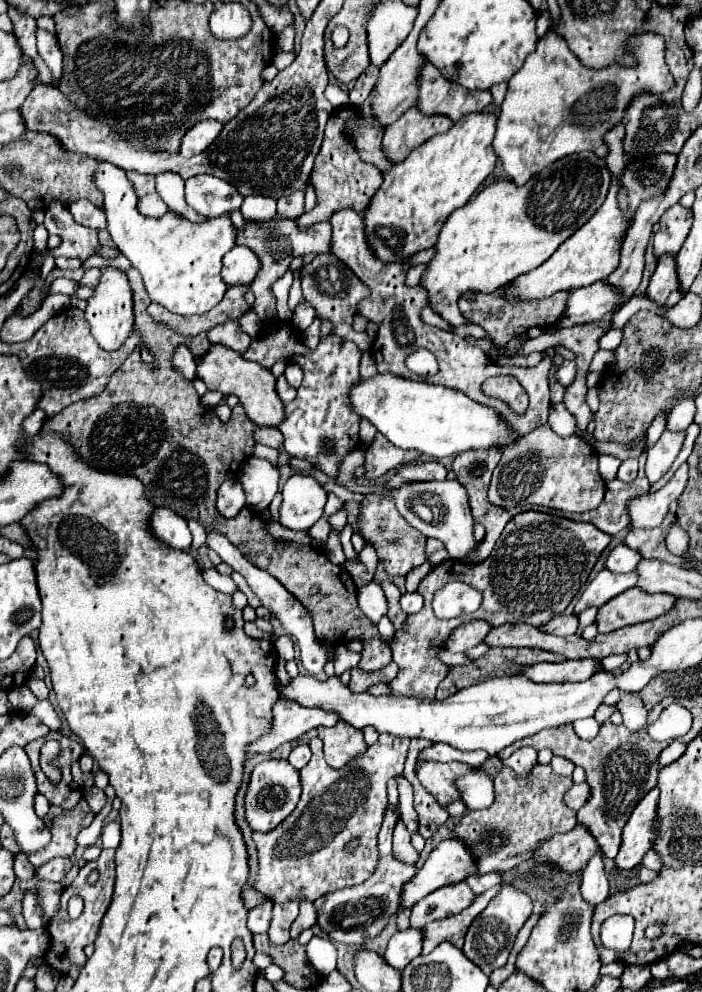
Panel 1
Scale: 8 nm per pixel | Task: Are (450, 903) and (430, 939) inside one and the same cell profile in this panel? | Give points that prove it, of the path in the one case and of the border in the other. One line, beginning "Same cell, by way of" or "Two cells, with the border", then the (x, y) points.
Two cells, with the border (422, 929), (427, 924), (437, 920), (449, 919), (449, 916), (456, 916), (465, 911), (465, 908), (469, 908), (476, 900), (476, 896)

